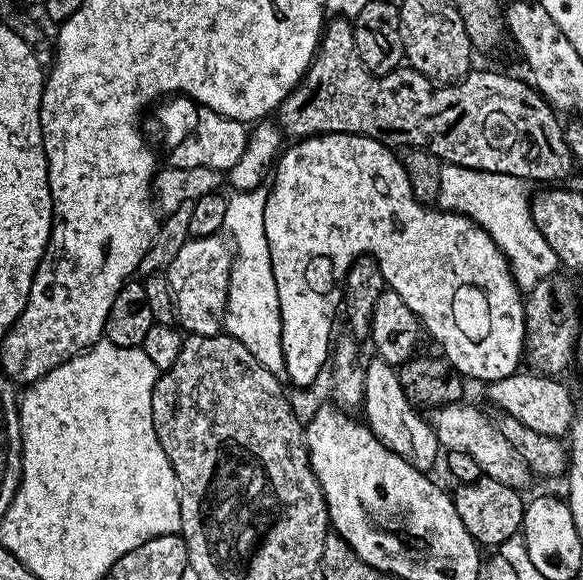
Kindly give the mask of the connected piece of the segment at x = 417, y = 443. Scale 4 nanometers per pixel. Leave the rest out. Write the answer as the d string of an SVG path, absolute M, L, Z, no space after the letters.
M375 359L371 364L366 364L363 377L363 402L365 412L367 411L366 422L376 437L387 444L396 455L401 455L408 461L419 461L415 459L440 450L439 438L431 430L428 420L424 416L422 419L418 415L420 412L407 400L398 370L395 367L391 368L383 359Z

